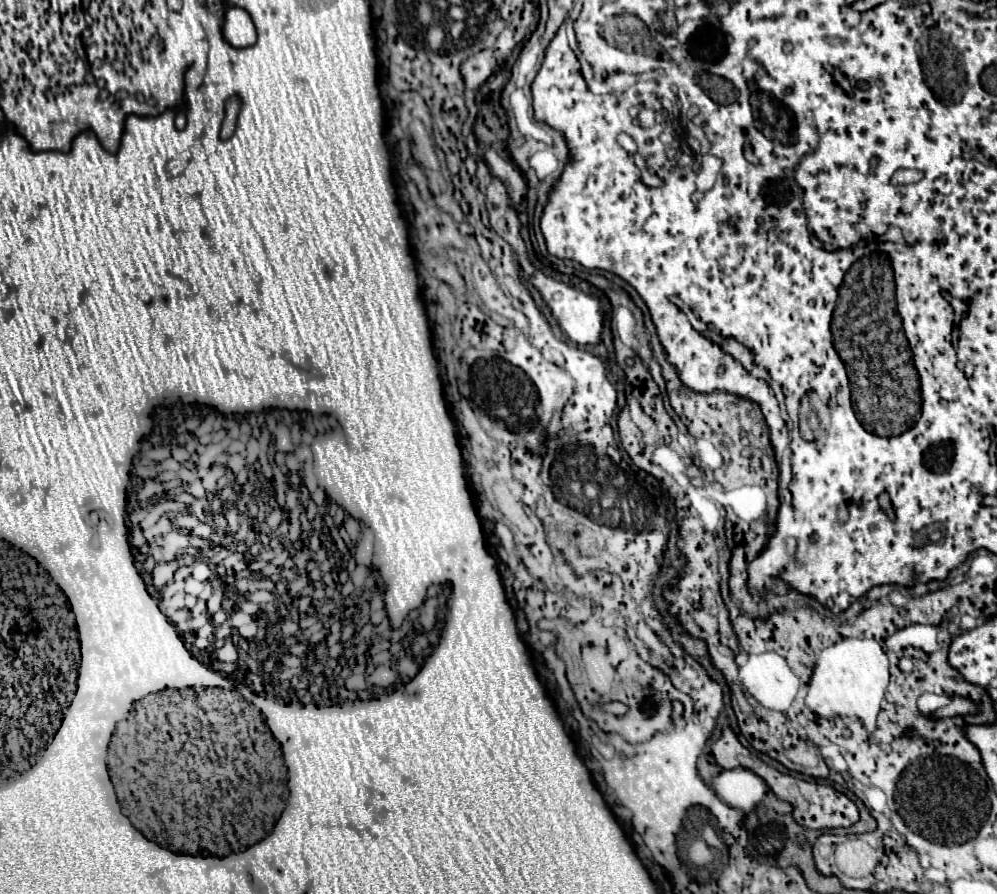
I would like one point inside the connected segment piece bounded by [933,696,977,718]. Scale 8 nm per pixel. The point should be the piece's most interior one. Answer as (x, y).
(957, 705)

